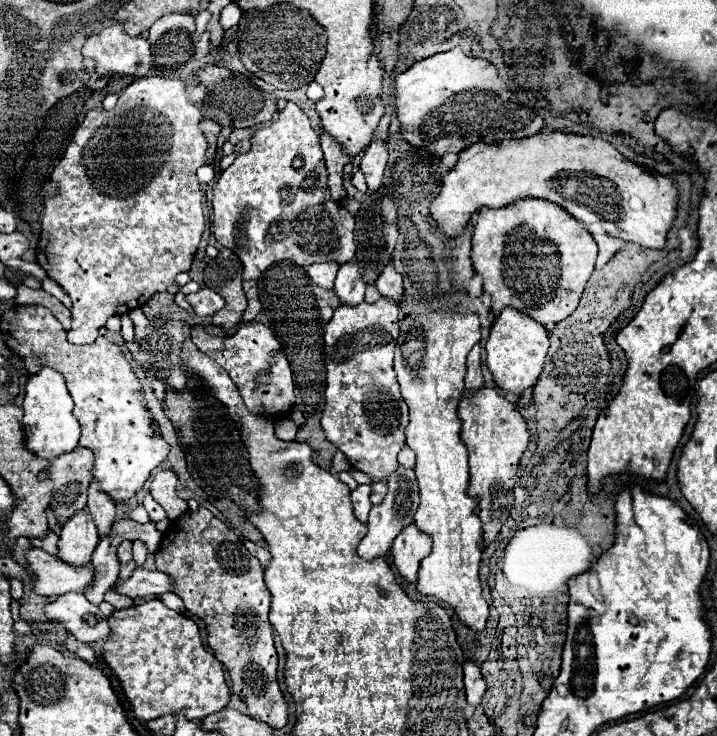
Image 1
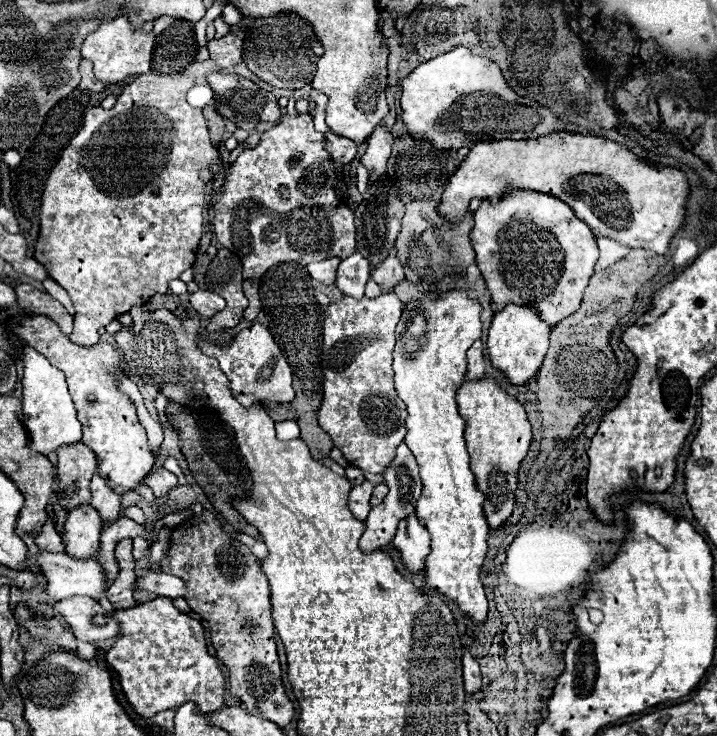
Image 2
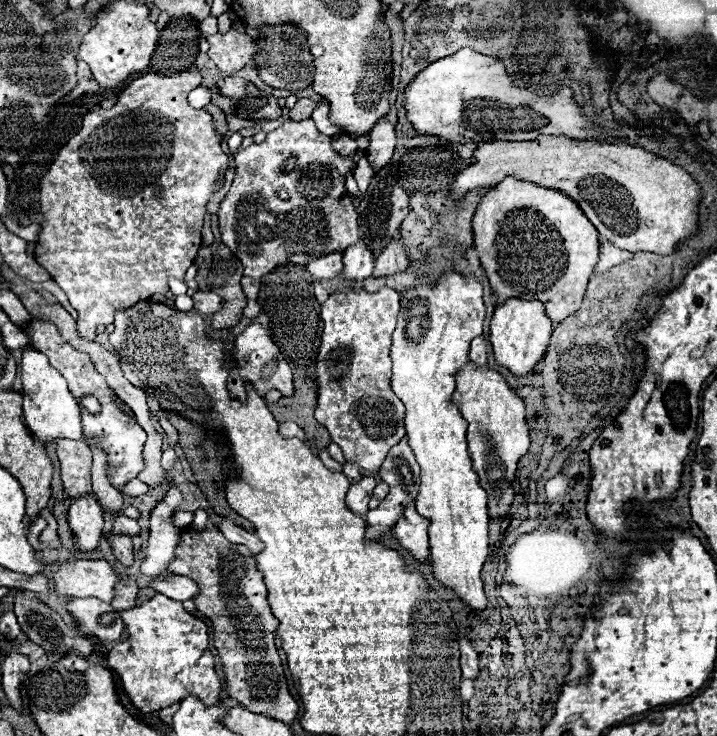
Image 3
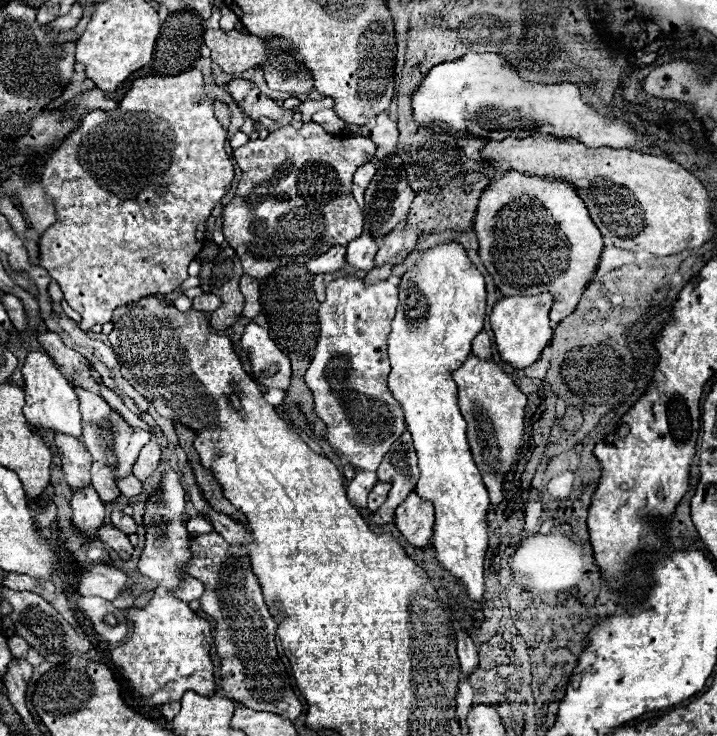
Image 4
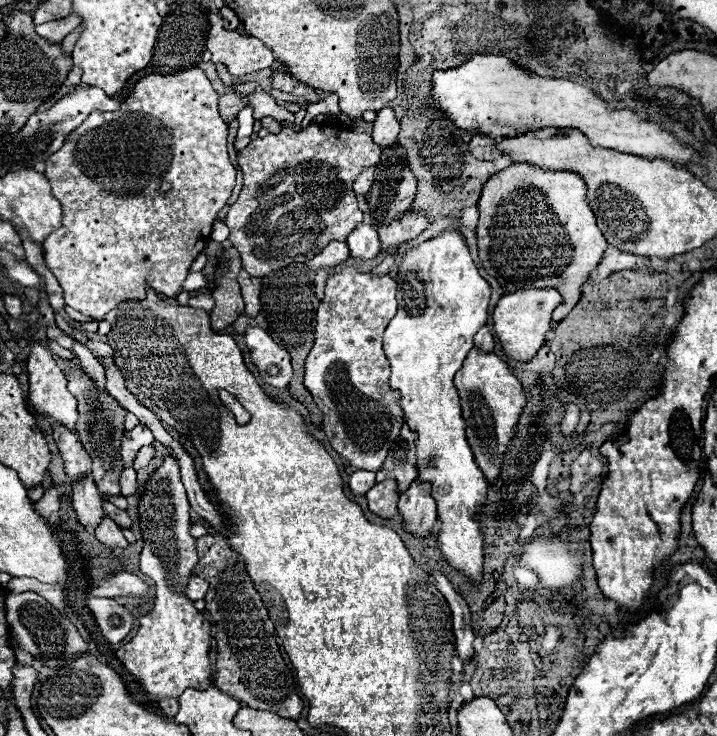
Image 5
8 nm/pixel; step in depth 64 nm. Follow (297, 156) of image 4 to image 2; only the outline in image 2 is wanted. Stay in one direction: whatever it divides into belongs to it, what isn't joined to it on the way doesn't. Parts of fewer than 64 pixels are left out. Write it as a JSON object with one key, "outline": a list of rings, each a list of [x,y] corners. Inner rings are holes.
{"outline":[[[289,98],[286,114],[280,122],[260,134],[258,146],[244,150],[226,170],[222,194],[214,204],[214,234],[230,252],[238,254],[244,266],[244,278],[260,278],[268,268],[280,262],[298,262],[302,266],[312,260],[336,256],[344,260],[356,248],[354,214],[334,192],[336,172],[324,148],[324,136],[314,130],[310,114],[298,114],[296,101]]]}

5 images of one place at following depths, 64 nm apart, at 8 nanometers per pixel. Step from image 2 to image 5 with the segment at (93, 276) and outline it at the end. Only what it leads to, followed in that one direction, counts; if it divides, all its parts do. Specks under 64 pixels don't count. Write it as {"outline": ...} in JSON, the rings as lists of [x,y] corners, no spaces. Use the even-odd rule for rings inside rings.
{"outline":[[[190,68],[174,76],[162,76],[162,74],[150,74],[146,78],[140,78],[132,90],[132,94],[120,104],[120,110],[116,112],[92,112],[80,128],[68,134],[64,146],[54,152],[46,160],[46,178],[52,186],[52,194],[60,200],[62,204],[62,226],[56,228],[42,244],[44,248],[44,260],[50,272],[58,278],[62,290],[64,290],[64,300],[68,306],[74,310],[82,312],[84,316],[90,316],[96,322],[102,322],[104,316],[116,308],[120,302],[126,300],[138,300],[146,296],[146,286],[154,288],[158,294],[166,296],[176,296],[182,288],[182,282],[188,276],[188,268],[192,260],[204,250],[204,244],[210,240],[210,230],[212,222],[216,220],[216,214],[220,208],[226,206],[226,200],[232,194],[234,188],[234,178],[236,178],[236,168],[232,166],[226,150],[226,138],[228,138],[228,126],[222,122],[218,114],[218,94],[212,88],[210,80],[204,76],[200,68]]]}

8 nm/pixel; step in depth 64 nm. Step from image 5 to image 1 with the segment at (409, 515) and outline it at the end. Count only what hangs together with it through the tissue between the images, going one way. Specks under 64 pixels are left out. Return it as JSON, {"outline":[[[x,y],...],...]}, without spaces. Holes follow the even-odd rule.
{"outline":[[[412,524],[408,528],[404,528],[404,532],[400,532],[400,536],[396,536],[394,546],[392,546],[392,556],[394,556],[394,564],[400,572],[400,576],[406,582],[414,582],[420,562],[422,558],[430,552],[430,536],[418,532],[418,528]]]}

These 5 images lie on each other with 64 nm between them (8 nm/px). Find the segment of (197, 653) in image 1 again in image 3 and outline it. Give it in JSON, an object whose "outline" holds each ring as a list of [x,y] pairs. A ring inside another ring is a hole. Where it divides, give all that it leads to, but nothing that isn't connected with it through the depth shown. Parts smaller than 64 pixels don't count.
{"outline":[[[156,594],[144,606],[136,606],[132,610],[120,612],[120,618],[124,620],[128,638],[124,642],[118,642],[108,652],[108,666],[120,674],[126,694],[140,712],[150,714],[168,708],[184,700],[186,696],[196,696],[208,706],[220,704],[222,680],[214,670],[214,656],[208,652],[208,626],[202,620],[188,614],[180,602],[174,602],[162,594]]]}

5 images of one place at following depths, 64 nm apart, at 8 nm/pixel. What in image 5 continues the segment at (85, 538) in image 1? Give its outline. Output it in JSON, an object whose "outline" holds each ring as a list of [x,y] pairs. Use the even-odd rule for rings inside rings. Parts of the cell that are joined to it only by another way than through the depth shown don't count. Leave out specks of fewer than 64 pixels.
{"outline":[[[90,476],[72,486],[72,508],[78,514],[78,522],[86,528],[96,528],[96,524],[104,518],[102,496]]]}

